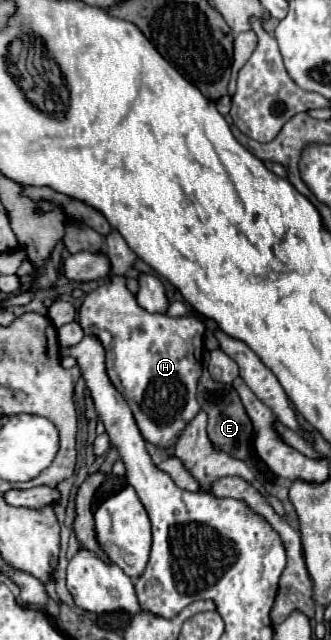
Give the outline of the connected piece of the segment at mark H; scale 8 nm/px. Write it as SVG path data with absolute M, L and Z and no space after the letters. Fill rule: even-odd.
M113 276L111 280L107 280L97 290L85 296L79 308L79 324L85 334L95 336L103 344L107 352L107 360L105 360L107 376L127 400L143 438L161 450L175 446L187 422L193 420L201 410L197 402L197 384L203 372L205 320L195 312L181 318L171 318L165 314L149 314L135 302L135 296L125 286L125 278Z

